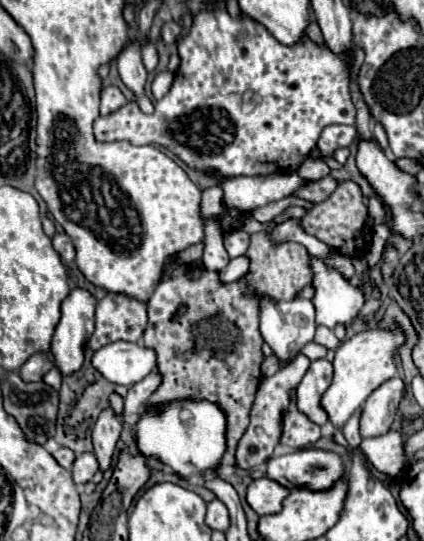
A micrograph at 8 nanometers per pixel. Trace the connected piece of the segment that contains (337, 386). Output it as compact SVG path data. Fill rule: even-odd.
M365 330L355 334L351 340L343 342L335 350L333 360L333 380L331 386L321 396L321 408L327 412L329 422L335 428L343 428L343 424L361 408L361 404L369 398L369 394L379 388L383 382L397 376L397 366L393 362L393 352L405 342L401 332L393 330Z

